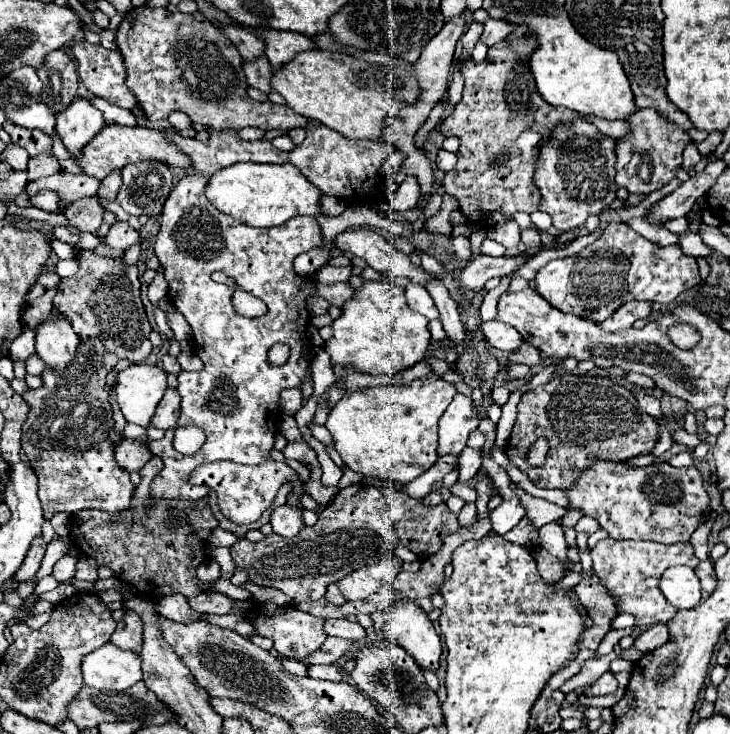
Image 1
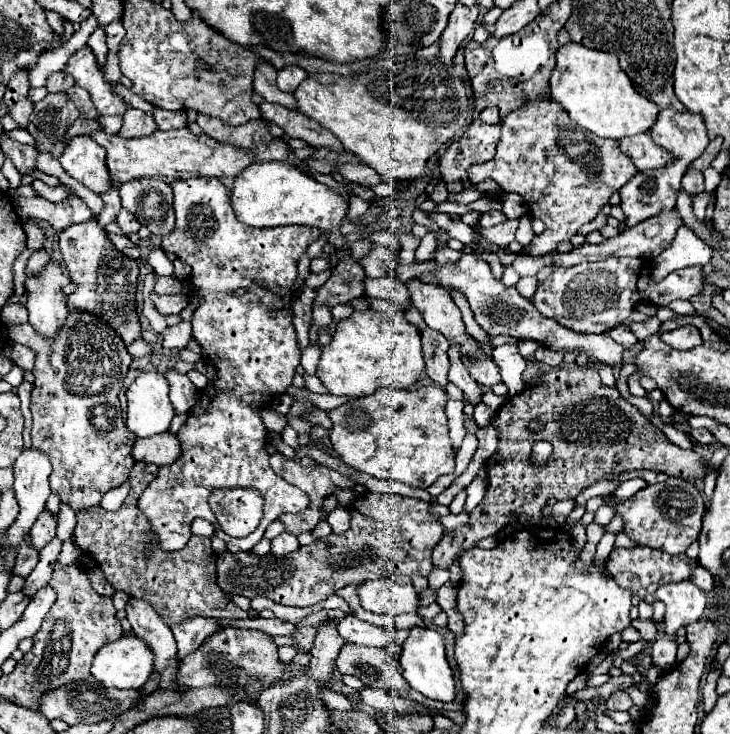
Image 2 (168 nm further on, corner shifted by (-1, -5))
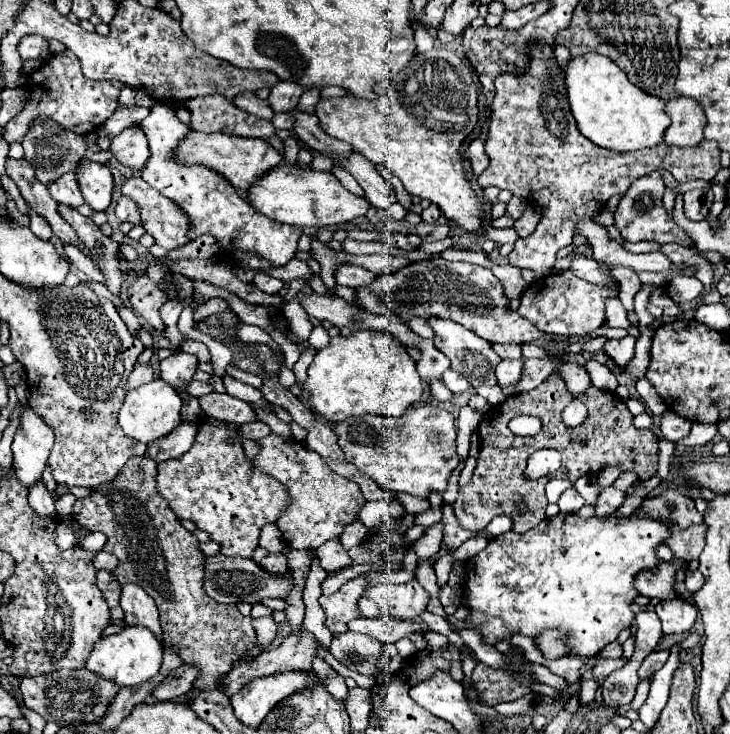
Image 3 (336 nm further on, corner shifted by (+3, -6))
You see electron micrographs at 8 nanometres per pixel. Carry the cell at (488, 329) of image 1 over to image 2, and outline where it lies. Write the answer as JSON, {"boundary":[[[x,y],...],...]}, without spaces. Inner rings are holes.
{"boundary":[[[505,344],[505,346],[493,348],[493,360],[499,366],[503,384],[509,388],[509,396],[519,394],[525,388],[521,382],[521,374],[527,366],[527,360],[519,354],[517,346]]]}

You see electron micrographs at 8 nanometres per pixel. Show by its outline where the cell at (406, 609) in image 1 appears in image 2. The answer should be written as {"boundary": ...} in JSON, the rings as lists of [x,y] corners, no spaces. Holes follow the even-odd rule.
{"boundary":[[[413,628],[409,638],[403,644],[401,654],[401,666],[403,666],[403,678],[409,682],[409,686],[417,692],[421,692],[425,698],[431,698],[435,702],[453,702],[455,698],[455,678],[453,670],[445,656],[445,644],[443,636],[437,630],[425,630],[425,628]]]}

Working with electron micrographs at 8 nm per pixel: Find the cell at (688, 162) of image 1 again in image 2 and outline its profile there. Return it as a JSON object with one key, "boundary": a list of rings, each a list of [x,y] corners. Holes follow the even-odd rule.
{"boundary":[[[687,172],[683,176],[683,190],[689,194],[701,194],[705,192],[705,184],[703,184],[703,174],[701,172]]]}

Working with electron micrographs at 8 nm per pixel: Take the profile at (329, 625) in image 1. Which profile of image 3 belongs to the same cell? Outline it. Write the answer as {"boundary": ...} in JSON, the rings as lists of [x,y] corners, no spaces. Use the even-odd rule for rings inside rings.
{"boundary":[[[377,617],[377,619],[353,619],[347,623],[349,631],[369,635],[383,645],[397,643],[403,637],[411,637],[415,631],[421,631],[421,623],[415,621],[395,621],[393,617]]]}

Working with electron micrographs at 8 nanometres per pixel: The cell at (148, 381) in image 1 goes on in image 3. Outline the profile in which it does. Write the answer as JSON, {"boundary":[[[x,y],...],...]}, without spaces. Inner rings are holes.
{"boundary":[[[153,379],[151,383],[145,383],[127,393],[125,403],[119,411],[119,425],[125,431],[125,435],[141,443],[151,443],[171,433],[171,429],[175,429],[181,423],[181,407],[183,401],[177,397],[175,389],[171,389],[171,385],[167,385],[163,379]]]}

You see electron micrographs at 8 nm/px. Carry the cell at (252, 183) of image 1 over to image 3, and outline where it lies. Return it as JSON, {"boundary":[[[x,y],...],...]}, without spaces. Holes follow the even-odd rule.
{"boundary":[[[281,163],[275,169],[271,169],[271,173],[263,173],[263,177],[257,177],[251,189],[247,191],[247,201],[255,209],[255,213],[265,215],[273,221],[313,229],[349,223],[355,217],[365,215],[369,211],[369,201],[365,197],[349,193],[337,181],[335,175],[311,169],[297,169],[287,163]]]}

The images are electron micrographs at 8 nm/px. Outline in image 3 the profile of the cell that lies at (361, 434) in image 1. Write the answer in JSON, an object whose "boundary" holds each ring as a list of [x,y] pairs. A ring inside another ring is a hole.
{"boundary":[[[429,403],[413,405],[397,419],[369,413],[361,417],[347,417],[337,421],[333,431],[345,459],[389,491],[403,491],[421,499],[427,499],[431,491],[443,493],[451,471],[459,463],[455,451],[455,417],[443,407]]]}

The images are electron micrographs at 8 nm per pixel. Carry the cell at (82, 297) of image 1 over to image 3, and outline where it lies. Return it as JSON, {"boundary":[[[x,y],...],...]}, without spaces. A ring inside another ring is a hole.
{"boundary":[[[61,205],[61,217],[77,231],[79,241],[83,241],[85,249],[89,249],[87,257],[103,271],[105,275],[105,287],[109,289],[109,293],[119,295],[121,293],[121,285],[125,279],[125,273],[119,269],[121,265],[121,257],[119,257],[119,243],[113,241],[111,237],[103,235],[101,229],[85,215],[77,213],[75,209]]]}

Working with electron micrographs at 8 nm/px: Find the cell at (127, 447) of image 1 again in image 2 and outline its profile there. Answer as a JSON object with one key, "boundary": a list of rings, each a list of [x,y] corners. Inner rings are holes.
{"boundary":[[[171,432],[155,434],[151,438],[137,438],[133,444],[133,458],[137,462],[151,462],[157,466],[173,464],[181,456],[179,438]]]}

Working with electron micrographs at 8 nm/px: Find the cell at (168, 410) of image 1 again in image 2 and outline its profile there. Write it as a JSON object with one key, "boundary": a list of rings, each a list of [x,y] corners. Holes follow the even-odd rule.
{"boundary":[[[167,370],[165,372],[165,378],[169,380],[171,384],[171,402],[173,402],[173,408],[177,414],[185,414],[189,412],[197,400],[199,400],[199,390],[195,388],[195,384],[187,378],[187,374],[179,374],[177,370]]]}

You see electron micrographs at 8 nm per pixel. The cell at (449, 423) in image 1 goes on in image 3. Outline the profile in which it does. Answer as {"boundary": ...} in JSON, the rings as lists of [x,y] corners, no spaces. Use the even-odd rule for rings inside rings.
{"boundary":[[[447,369],[441,379],[443,379],[445,387],[447,387],[451,393],[463,393],[463,391],[469,391],[469,389],[471,389],[469,381],[467,381],[461,373],[455,373],[453,369]]]}

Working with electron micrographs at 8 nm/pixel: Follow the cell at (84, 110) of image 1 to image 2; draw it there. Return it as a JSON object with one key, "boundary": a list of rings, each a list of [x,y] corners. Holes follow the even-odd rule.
{"boundary":[[[89,136],[71,138],[59,162],[71,178],[79,180],[95,194],[103,194],[113,186],[105,164],[105,152]]]}

